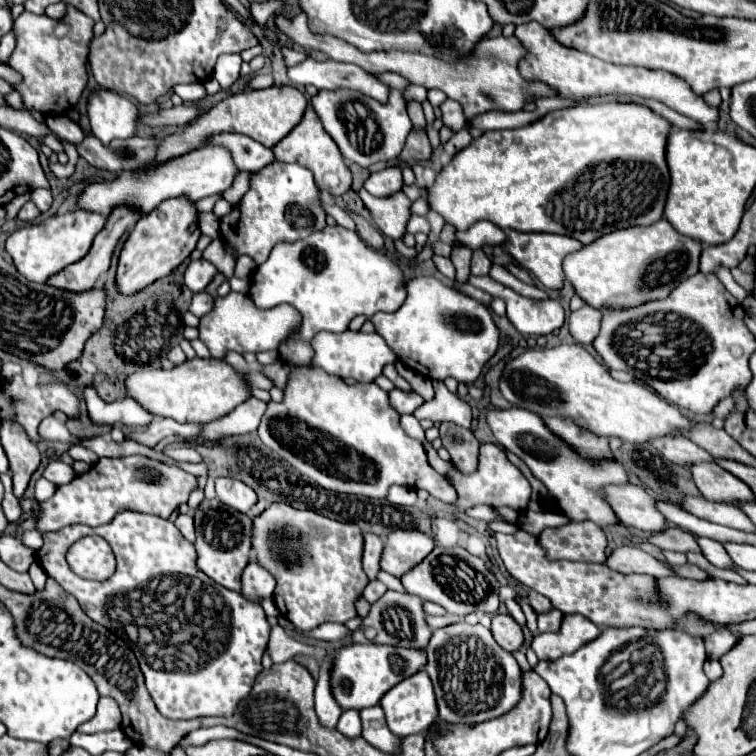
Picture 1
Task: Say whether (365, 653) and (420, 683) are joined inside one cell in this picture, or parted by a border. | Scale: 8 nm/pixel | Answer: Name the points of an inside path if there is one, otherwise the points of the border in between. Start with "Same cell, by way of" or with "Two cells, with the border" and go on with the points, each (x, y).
Two cells, with the border (379, 705), (382, 696), (385, 696), (386, 692), (389, 692), (396, 684), (402, 683), (402, 680), (409, 679), (410, 676), (423, 669)

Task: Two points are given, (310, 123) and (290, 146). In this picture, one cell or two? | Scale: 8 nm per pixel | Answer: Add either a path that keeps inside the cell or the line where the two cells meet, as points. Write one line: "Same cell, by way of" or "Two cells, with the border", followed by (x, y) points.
Same cell, by way of (307, 141)

